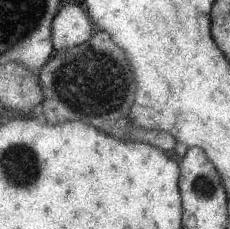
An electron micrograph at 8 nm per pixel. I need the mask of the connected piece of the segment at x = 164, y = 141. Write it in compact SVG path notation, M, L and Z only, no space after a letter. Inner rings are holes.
M94 29L85 42L69 47L67 50L55 51L51 58L41 67L38 83L42 90L42 112L49 124L59 124L65 120L79 120L87 126L103 130L107 136L121 140L141 140L151 144L163 152L173 149L175 140L165 132L133 128L125 120L125 114L133 102L135 80L131 76L131 68L127 68L127 60L119 48L111 42L107 32ZM111 92L113 92L113 108L111 108Z

